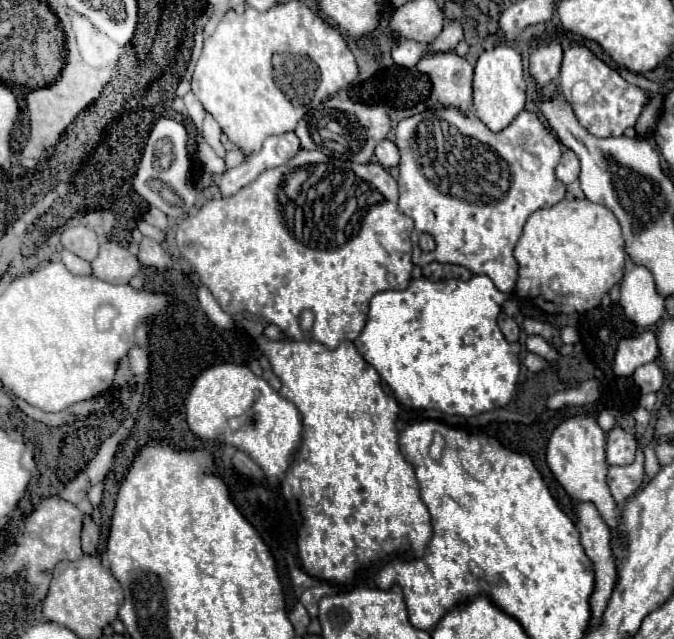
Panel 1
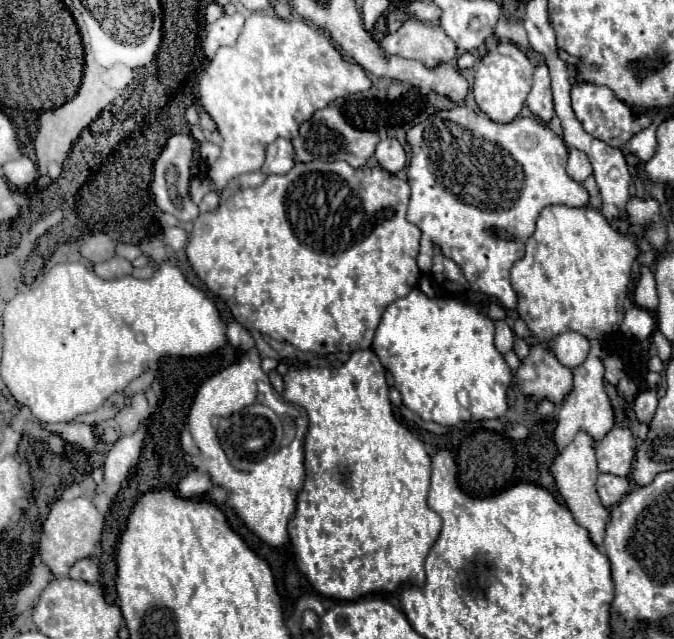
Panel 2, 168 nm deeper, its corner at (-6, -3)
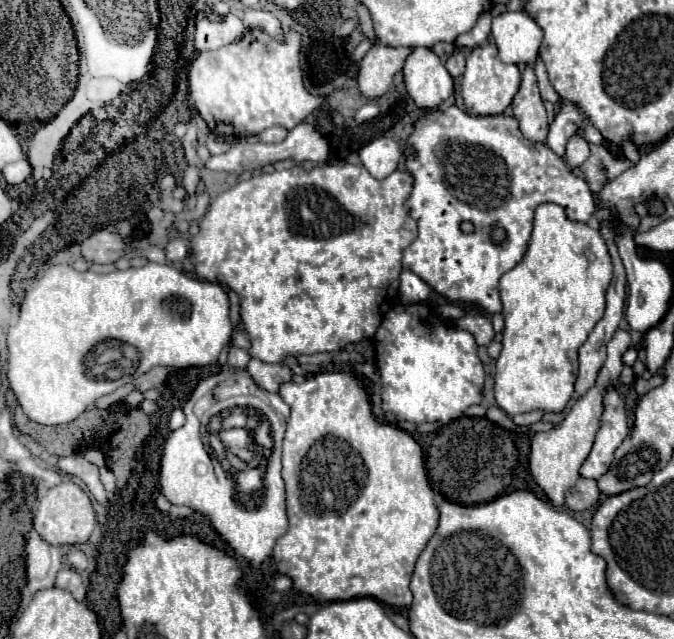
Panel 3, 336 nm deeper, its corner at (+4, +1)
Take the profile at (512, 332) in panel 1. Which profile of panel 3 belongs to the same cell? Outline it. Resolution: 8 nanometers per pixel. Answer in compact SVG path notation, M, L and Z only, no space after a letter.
M466 314L466 316L458 318L458 320L454 320L452 324L458 330L468 330L474 336L476 344L480 344L480 346L488 346L492 342L492 338L494 338L492 322L482 314Z

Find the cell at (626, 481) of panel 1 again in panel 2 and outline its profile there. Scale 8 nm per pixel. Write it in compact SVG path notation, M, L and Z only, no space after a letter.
M600 474L598 482L598 496L606 508L616 506L630 490L630 480L624 476L612 476L612 474Z

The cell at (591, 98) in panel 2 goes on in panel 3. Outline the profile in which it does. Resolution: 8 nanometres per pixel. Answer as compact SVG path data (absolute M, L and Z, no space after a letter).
M562 102L548 132L546 144L550 146L550 150L558 156L564 156L566 142L570 140L570 136L574 136L574 132L578 132L582 122L584 122L584 114L578 110L578 106L572 102Z

